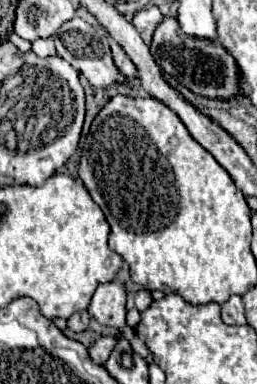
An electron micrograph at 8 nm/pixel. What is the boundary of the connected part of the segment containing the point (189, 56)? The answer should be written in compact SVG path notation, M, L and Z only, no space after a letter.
M163 18L163 22L157 26L151 42L151 54L155 62L163 68L165 74L173 76L179 84L187 86L191 92L209 96L209 98L233 98L241 94L239 86L239 68L235 60L225 52L225 48L211 44L207 40L197 40L191 36L185 36L177 24L175 18Z

